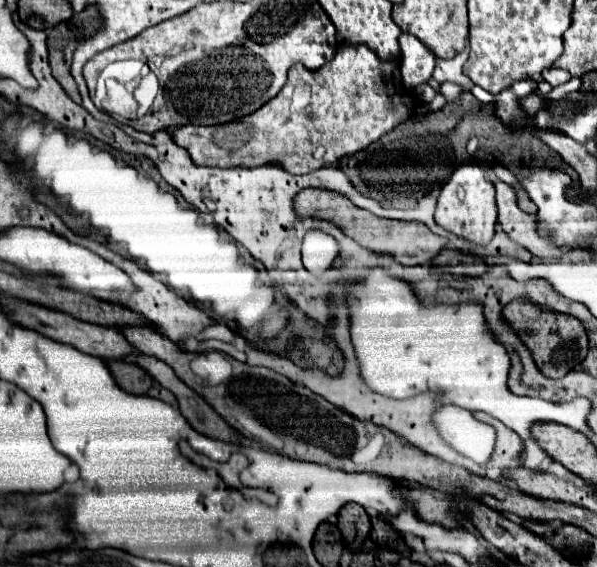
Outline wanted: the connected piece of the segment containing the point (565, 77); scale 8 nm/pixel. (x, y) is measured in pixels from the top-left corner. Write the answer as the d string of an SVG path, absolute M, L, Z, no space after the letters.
M549 67L549 69L543 71L543 79L545 79L551 87L557 87L557 85L567 83L567 81L571 79L571 75L569 75L567 71L563 71L563 69L553 69L553 67Z

